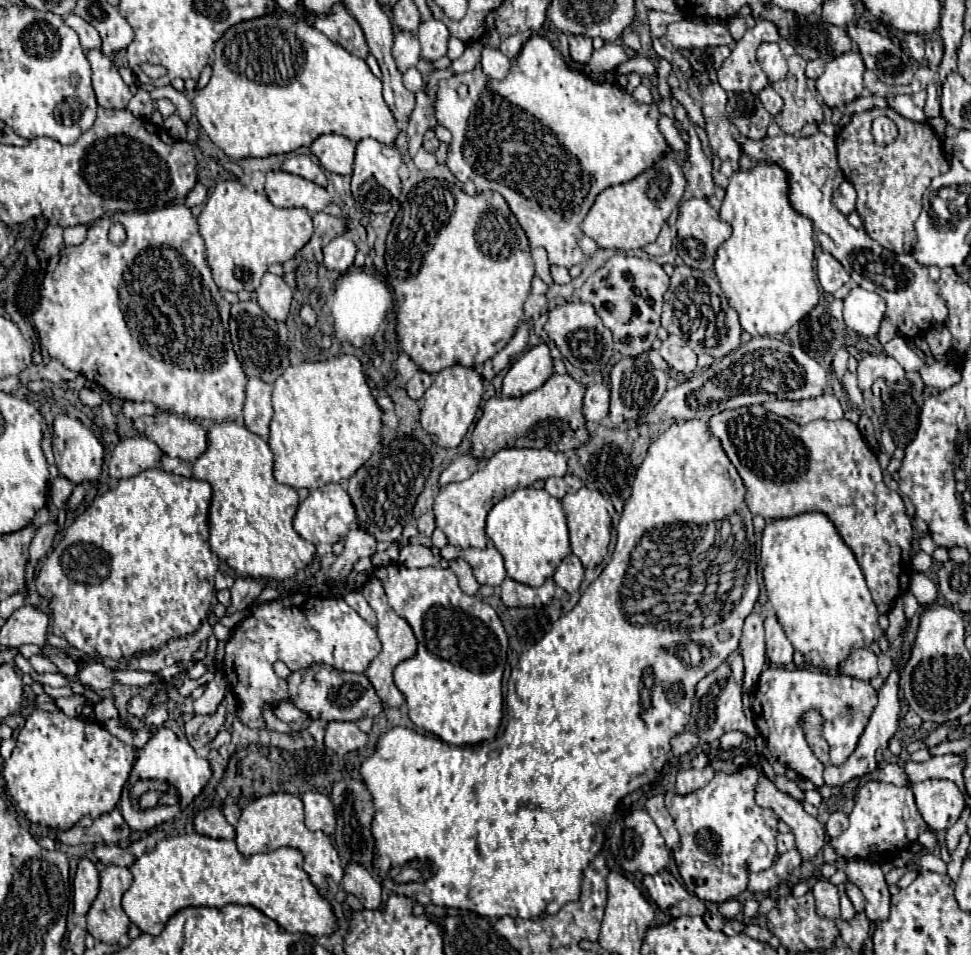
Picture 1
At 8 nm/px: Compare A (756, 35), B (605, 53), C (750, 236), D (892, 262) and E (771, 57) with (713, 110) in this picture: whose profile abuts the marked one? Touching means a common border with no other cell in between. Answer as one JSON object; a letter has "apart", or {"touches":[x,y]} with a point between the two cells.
{"A":{"touches":[722,88]},"B":"apart","C":{"touches":[729,176]},"D":{"touches":[738,143]},"E":"apart"}

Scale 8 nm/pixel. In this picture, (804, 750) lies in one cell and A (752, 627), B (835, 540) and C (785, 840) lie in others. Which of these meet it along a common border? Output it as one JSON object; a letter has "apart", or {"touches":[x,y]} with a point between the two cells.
{"A":{"touches":[758,678]},"B":{"touches":[821,669]},"C":"apart"}

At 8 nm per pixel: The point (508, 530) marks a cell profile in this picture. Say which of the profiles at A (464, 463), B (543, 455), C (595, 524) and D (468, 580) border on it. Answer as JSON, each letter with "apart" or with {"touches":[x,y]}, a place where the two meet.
{"A":"apart","B":{"touches":[495,504]},"C":{"touches":[566,524]},"D":"apart"}

